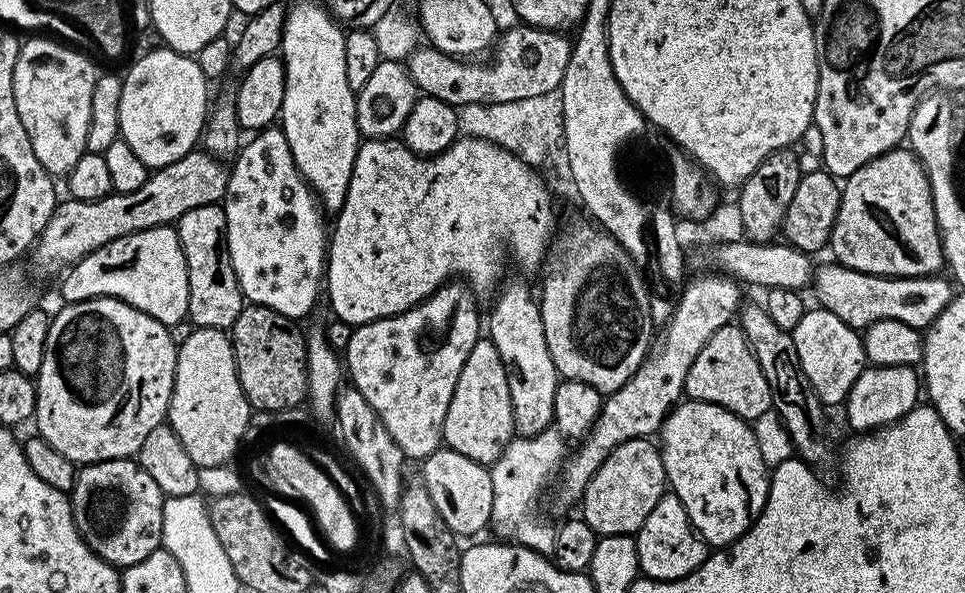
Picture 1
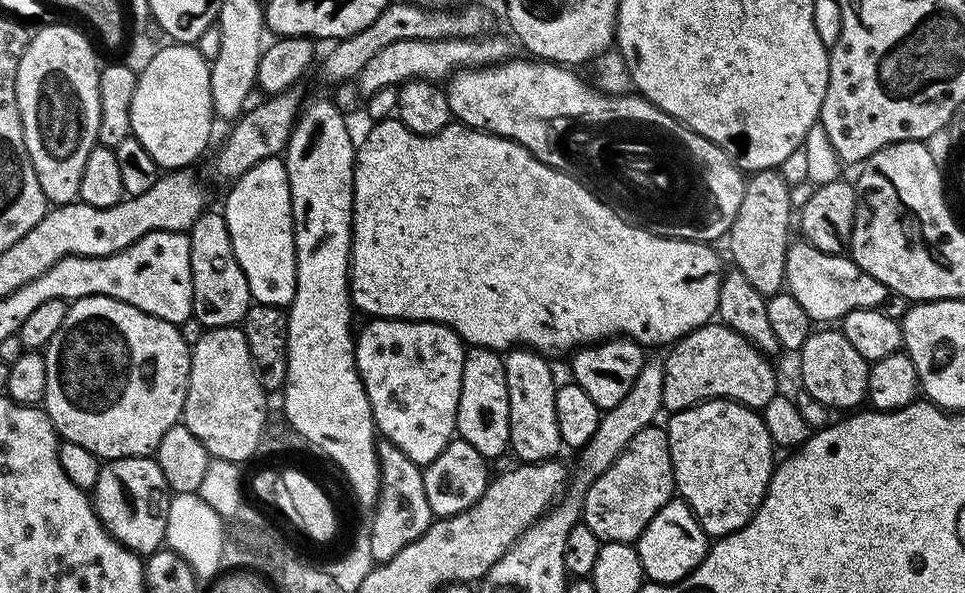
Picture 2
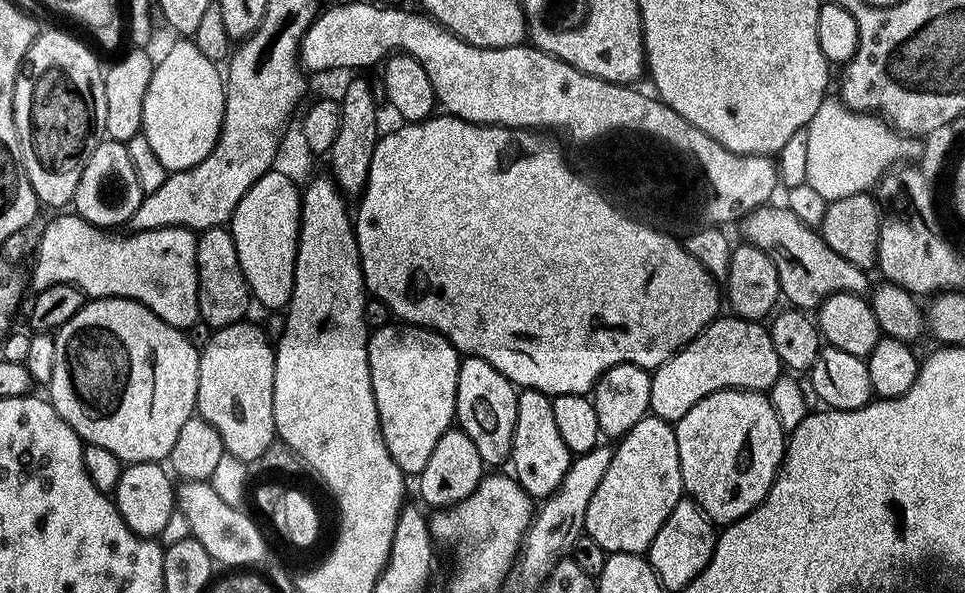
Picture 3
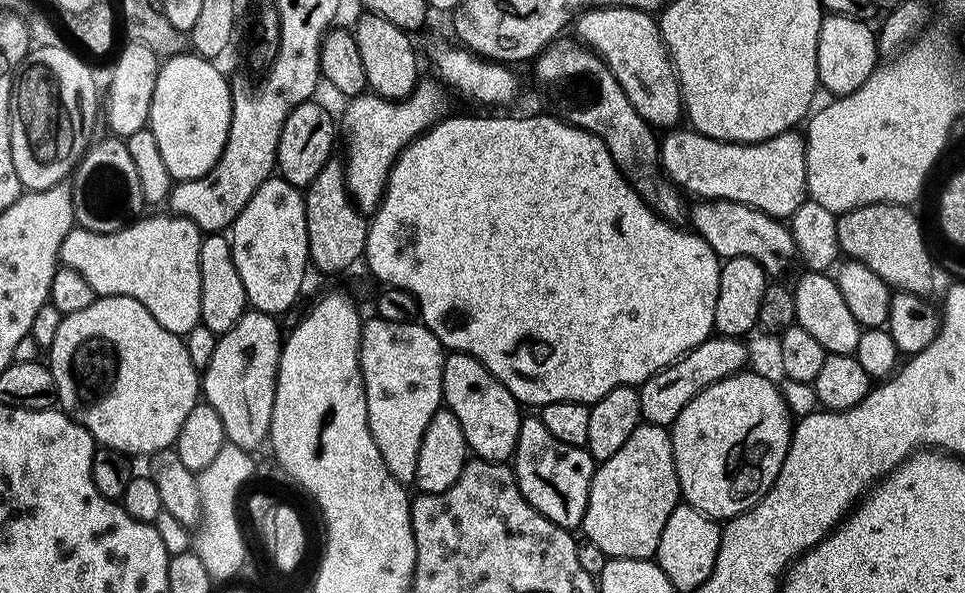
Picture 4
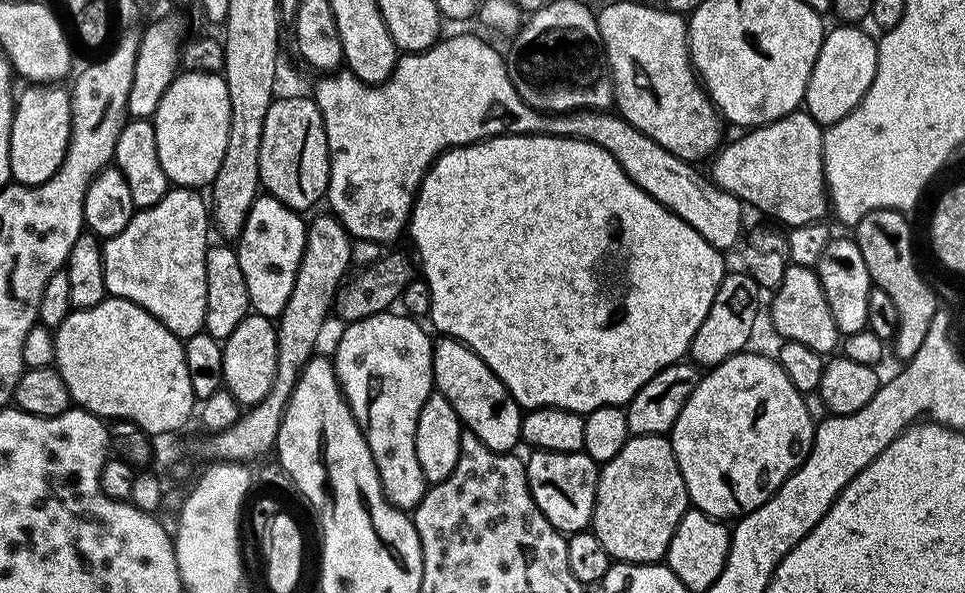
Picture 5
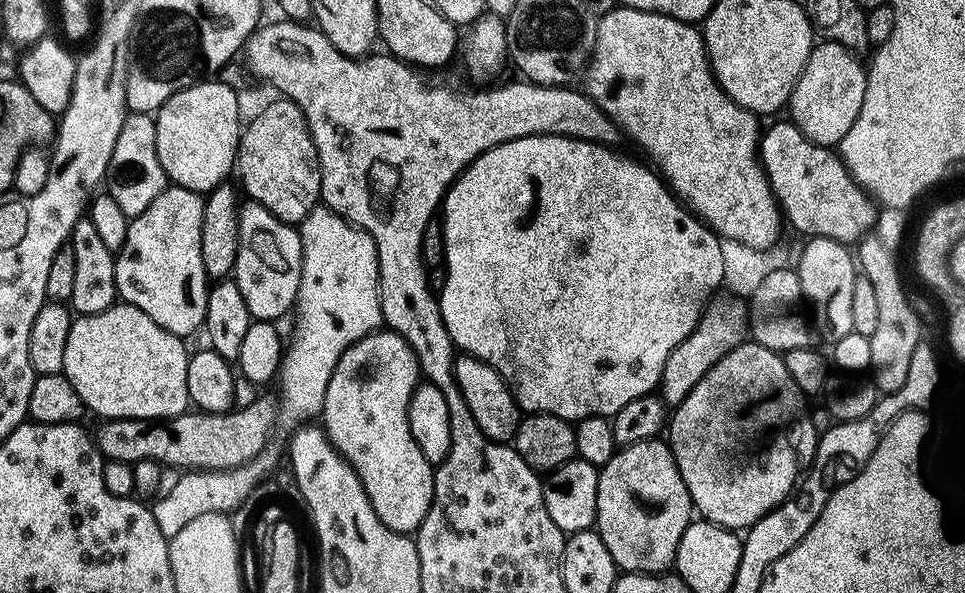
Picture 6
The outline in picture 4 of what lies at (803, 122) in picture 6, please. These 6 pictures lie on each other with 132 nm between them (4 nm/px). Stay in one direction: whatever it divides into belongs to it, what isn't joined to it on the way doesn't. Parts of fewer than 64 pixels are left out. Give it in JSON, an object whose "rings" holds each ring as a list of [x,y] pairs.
{"rings":[[[825,15],[821,19],[816,78],[823,91],[825,88],[832,92],[828,94],[833,97],[848,96],[873,76],[878,67],[878,36],[872,27],[871,23],[854,18]]]}

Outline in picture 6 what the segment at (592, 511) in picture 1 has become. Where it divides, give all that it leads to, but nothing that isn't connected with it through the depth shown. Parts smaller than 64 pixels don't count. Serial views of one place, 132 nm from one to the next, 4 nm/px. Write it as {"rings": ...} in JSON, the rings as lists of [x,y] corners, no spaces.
{"rings":[[[660,438],[623,445],[610,462],[599,469],[599,474],[594,531],[606,542],[606,550],[610,550],[617,569],[628,574],[667,573],[676,563],[678,542],[682,542],[682,534],[686,534],[694,519],[690,490],[686,490],[686,482],[682,482],[671,448]]]}

